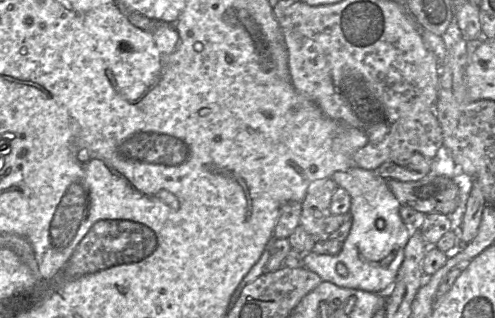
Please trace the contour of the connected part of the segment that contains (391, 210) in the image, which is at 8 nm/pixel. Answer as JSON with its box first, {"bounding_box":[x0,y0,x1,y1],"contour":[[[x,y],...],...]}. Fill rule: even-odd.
{"bounding_box":[304,167,413,294],"contour":[[[352,167],[335,172],[331,179],[350,195],[349,215],[352,225],[338,254],[324,255],[308,252],[304,256],[305,268],[318,274],[323,281],[339,287],[378,294],[387,293],[396,279],[403,261],[404,248],[413,230],[406,226],[400,217],[401,204],[390,190],[387,180],[376,170]],[[338,263],[346,266],[347,275],[342,276],[337,273]]]}

